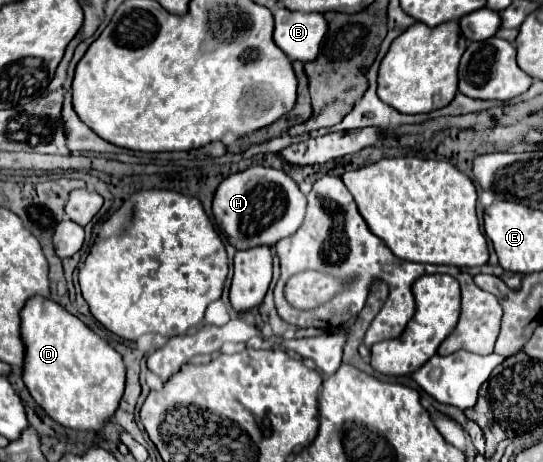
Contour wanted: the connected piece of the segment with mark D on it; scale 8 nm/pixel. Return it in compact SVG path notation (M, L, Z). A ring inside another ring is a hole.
M33 296L25 302L21 310L19 334L25 346L25 364L23 364L23 382L33 396L33 400L59 424L75 430L93 430L99 432L105 420L113 416L117 410L117 402L121 400L121 390L125 390L125 366L121 362L121 354L113 350L103 338L99 338L91 328L87 328L77 316L69 314L61 304Z

